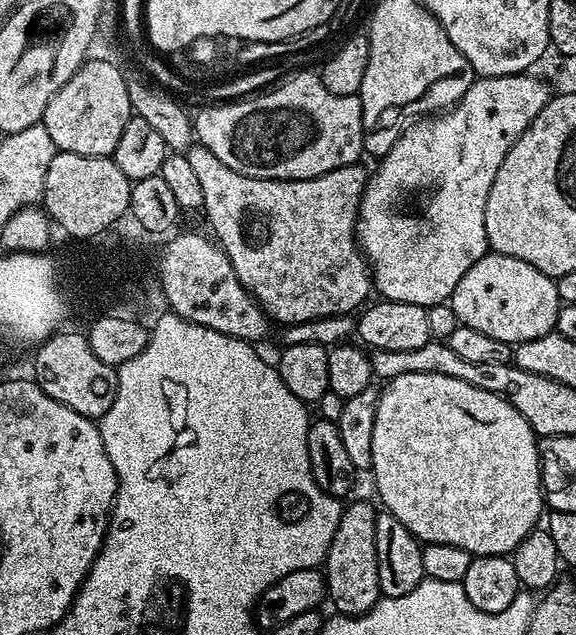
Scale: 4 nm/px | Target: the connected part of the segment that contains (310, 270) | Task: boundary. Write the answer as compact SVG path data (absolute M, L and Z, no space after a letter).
M200 142L194 143L193 147L185 152L185 157L187 162L191 162L193 173L203 189L203 202L205 203L203 215L209 219L209 224L213 227L214 233L212 232L212 235L217 243L220 244L221 249L227 254L227 258L235 270L239 282L257 299L258 304L261 305L262 310L265 311L265 315L269 317L270 321L277 323L278 320L278 325L288 326L314 320L315 318L323 318L324 316L353 314L370 299L368 296L369 292L371 296L371 273L361 249L357 247L357 238L355 236L357 211L359 210L359 202L367 179L367 168L364 168L364 163L344 164L342 168L336 168L327 174L316 176L315 178L307 178L306 180L264 180L254 176L244 176L235 170L231 170L231 166L219 162L219 158L215 158L215 154L211 154L211 150L207 150L205 145Z

